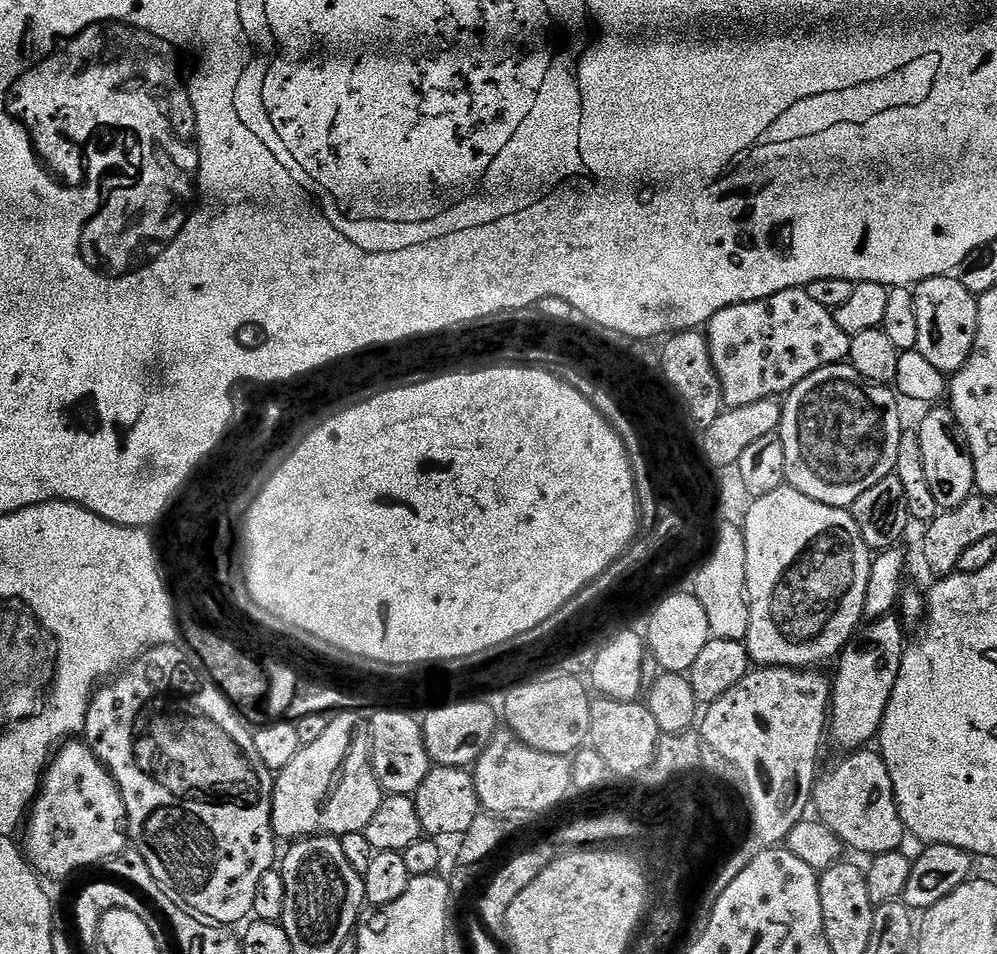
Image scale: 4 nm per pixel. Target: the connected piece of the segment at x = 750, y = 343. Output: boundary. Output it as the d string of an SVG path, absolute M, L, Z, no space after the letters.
M791 288L754 302L726 306L726 310L718 310L718 314L708 320L706 335L728 408L741 408L754 402L783 397L795 384L802 382L802 378L814 374L814 370L847 361L852 341L852 337L838 326L833 309L821 306L810 298L807 288Z

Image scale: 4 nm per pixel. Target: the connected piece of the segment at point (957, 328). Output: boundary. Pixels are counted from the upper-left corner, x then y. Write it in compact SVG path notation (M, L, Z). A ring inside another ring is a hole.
M955 275L935 276L923 280L914 288L917 312L918 338L915 351L926 362L938 366L945 374L955 374L964 365L966 358L974 350L978 338L978 312L980 305L977 297Z

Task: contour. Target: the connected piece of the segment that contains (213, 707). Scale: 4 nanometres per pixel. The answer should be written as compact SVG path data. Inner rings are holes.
M174 643L149 648L131 661L119 675L109 679L103 686L97 687L88 707L88 718L84 723L82 736L96 758L108 767L108 773L114 778L122 794L122 802L128 815L128 834L131 843L135 851L140 853L142 863L150 866L150 874L154 874L154 878L161 885L169 884L177 892L173 893L197 917L216 926L233 926L232 924L238 923L239 920L247 921L253 915L252 907L254 894L258 891L258 881L262 879L262 874L273 871L278 860L278 852L276 856L278 837L276 831L272 829L274 773L268 769L266 762L262 762L258 754L258 746L254 746L253 729L251 727L248 729L240 721L240 716L236 713L239 711L232 701L225 696L223 690L215 684L203 667L183 647L182 649L180 647L179 643Z

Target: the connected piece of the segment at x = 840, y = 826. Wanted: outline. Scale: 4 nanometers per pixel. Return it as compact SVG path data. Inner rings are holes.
M852 750L829 770L821 775L816 781L814 789L814 808L817 808L819 819L829 824L838 834L838 838L849 849L856 852L868 852L872 856L877 856L883 852L895 852L901 847L900 844L906 837L906 829L900 811L894 798L894 786L890 782L888 767L884 757L876 750Z

